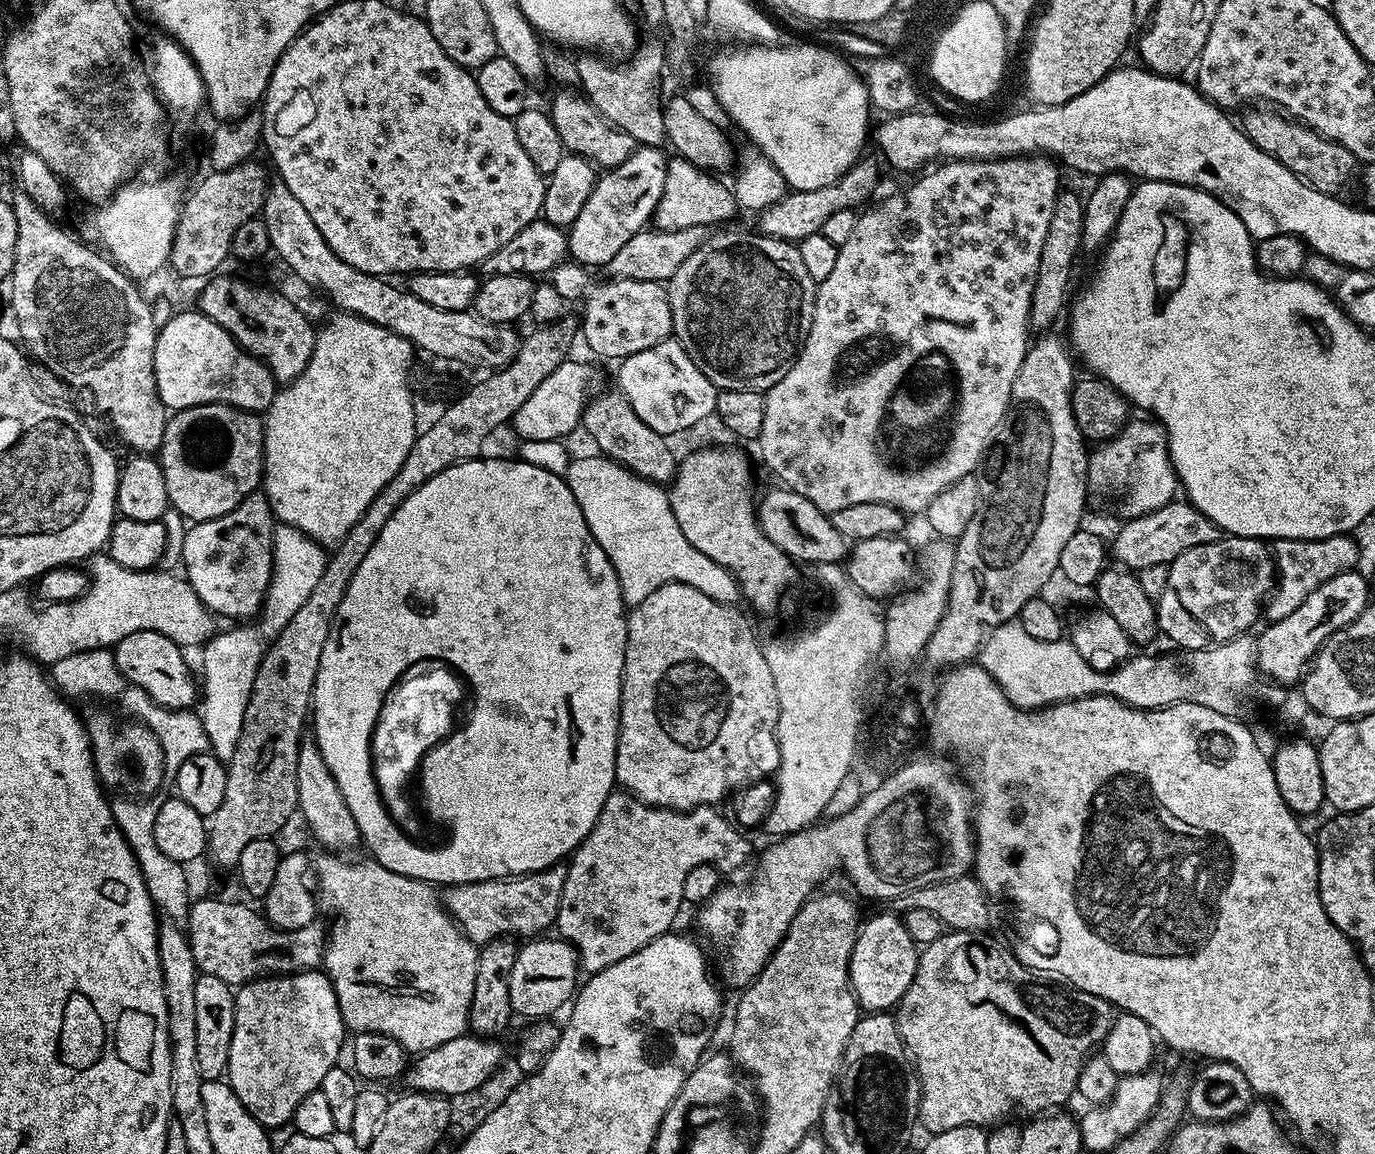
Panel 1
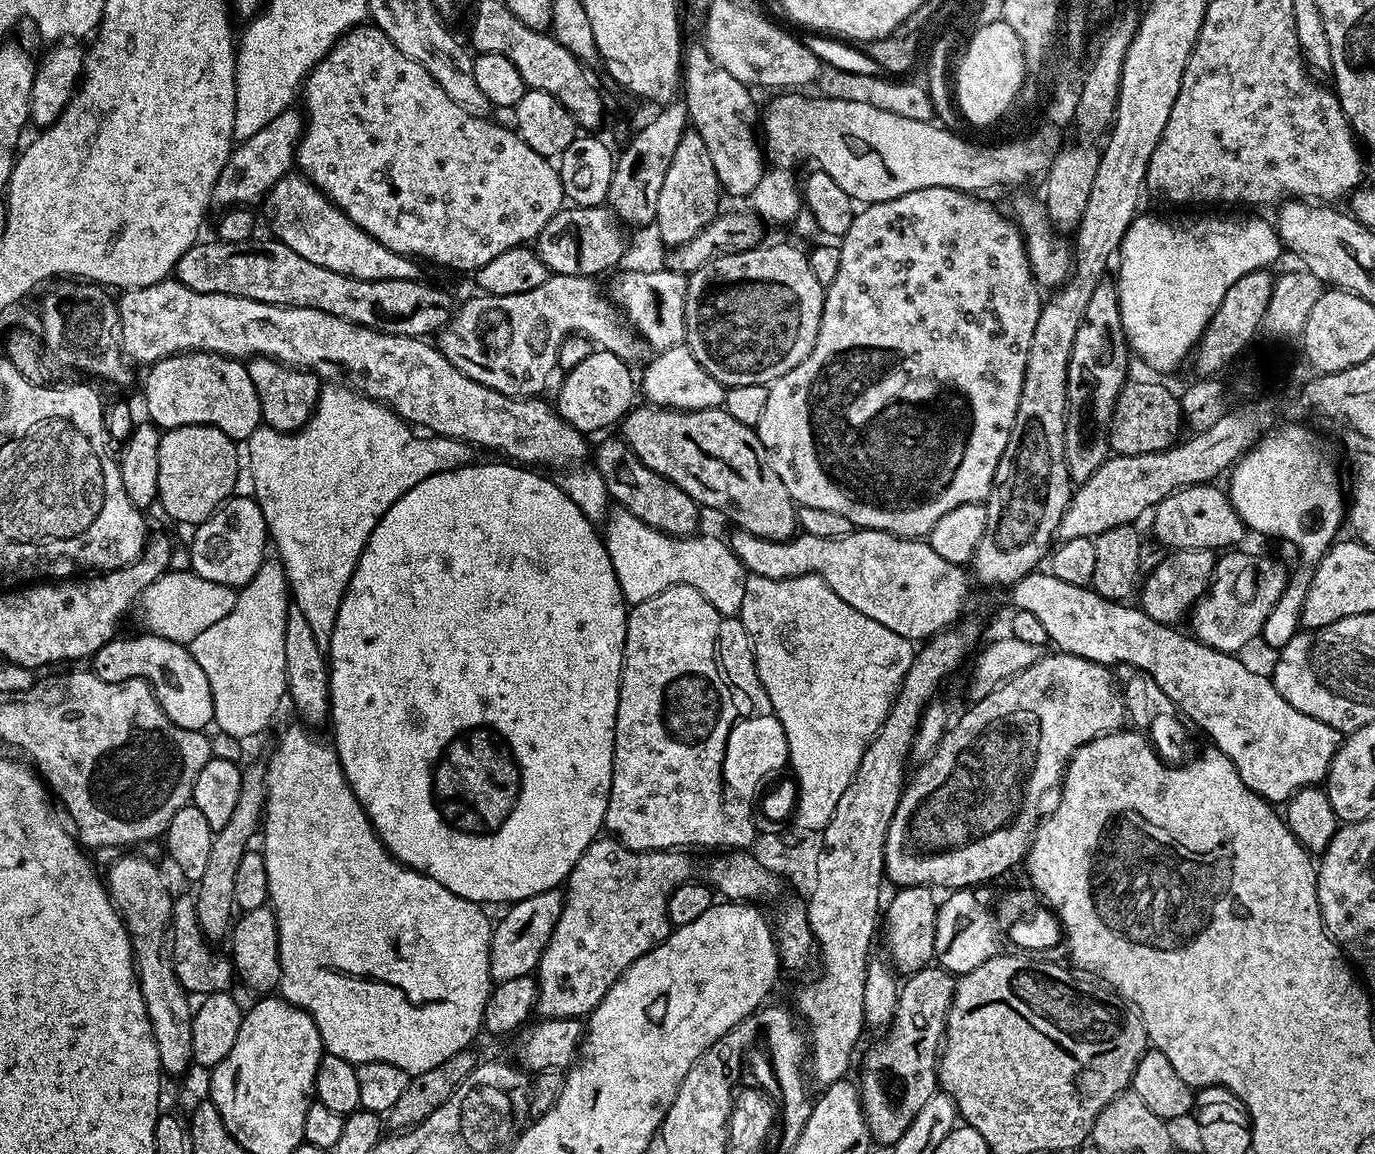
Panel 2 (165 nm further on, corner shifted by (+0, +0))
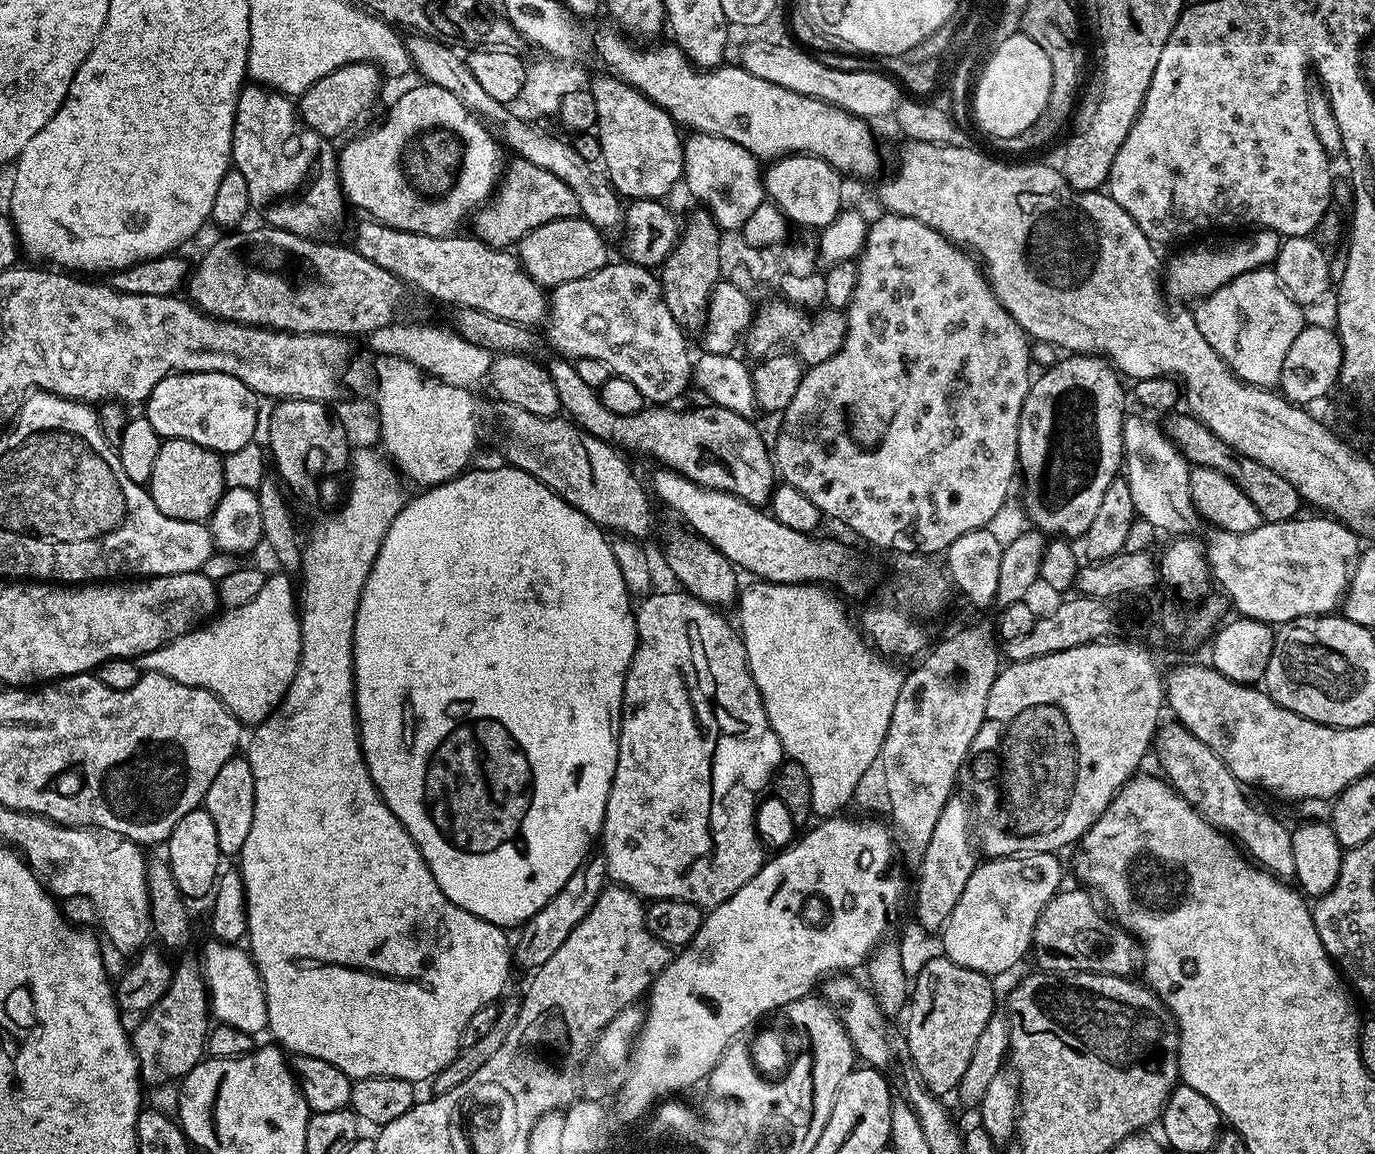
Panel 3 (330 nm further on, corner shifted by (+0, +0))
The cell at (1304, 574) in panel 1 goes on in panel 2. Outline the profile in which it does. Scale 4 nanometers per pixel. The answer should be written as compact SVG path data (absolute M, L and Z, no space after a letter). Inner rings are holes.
M1240 550L1227 551L1217 559L1208 591L1197 600L1188 616L1188 623L1190 622L1191 626L1189 629L1201 644L1232 655L1241 653L1242 648L1261 635L1266 618L1282 596L1289 576L1287 565L1284 566L1268 556L1250 558L1248 553L1236 551Z

